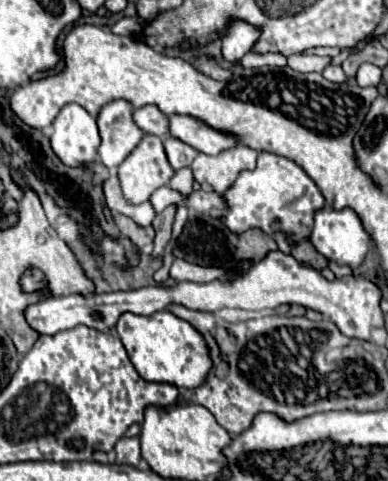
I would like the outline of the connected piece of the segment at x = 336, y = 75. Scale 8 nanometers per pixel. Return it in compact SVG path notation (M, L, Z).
M334 65L326 67L326 71L324 71L322 75L324 75L328 81L332 81L332 83L344 83L344 81L348 81L346 73L342 71L342 67L334 67Z

